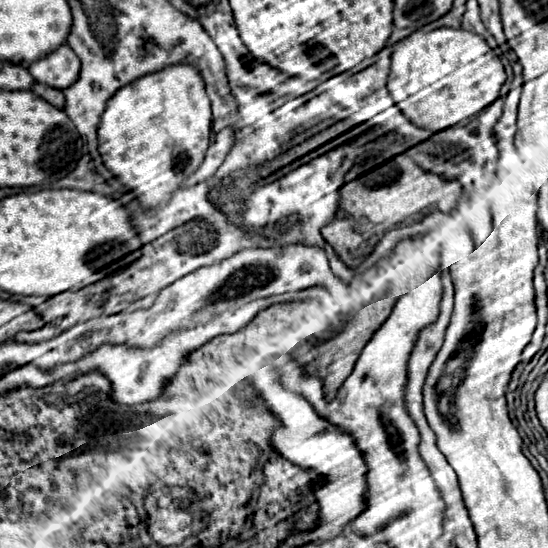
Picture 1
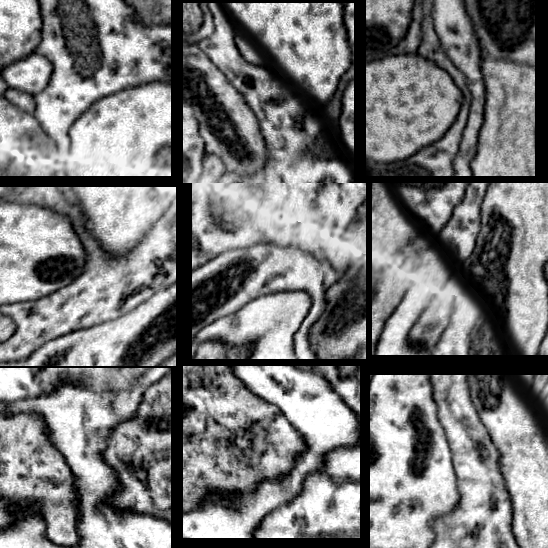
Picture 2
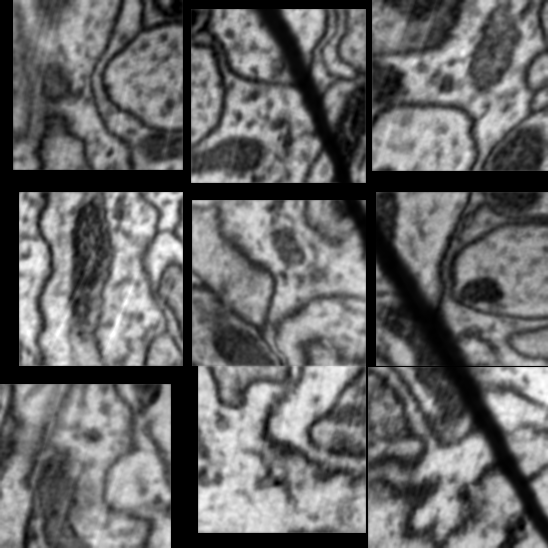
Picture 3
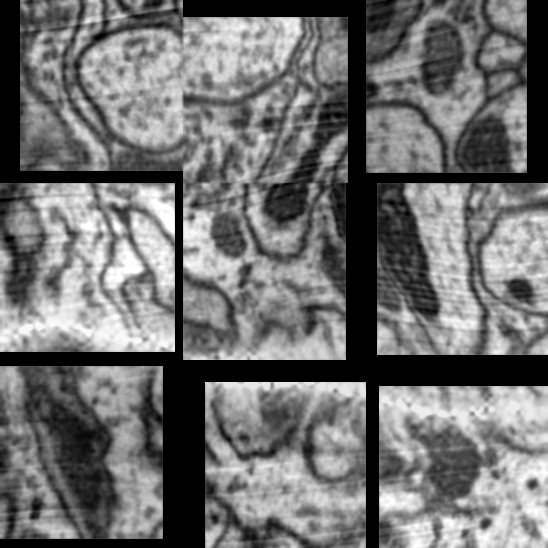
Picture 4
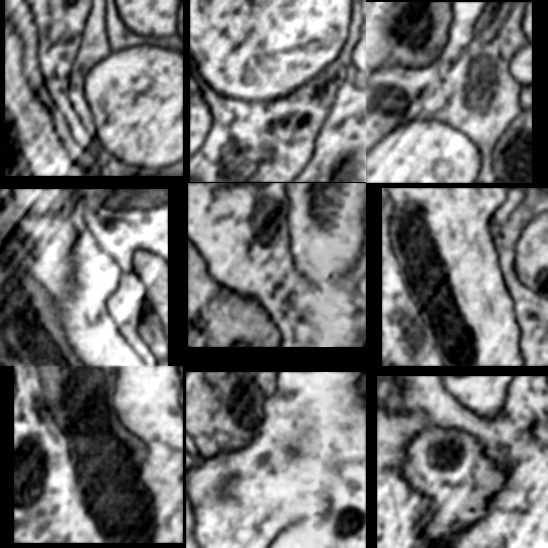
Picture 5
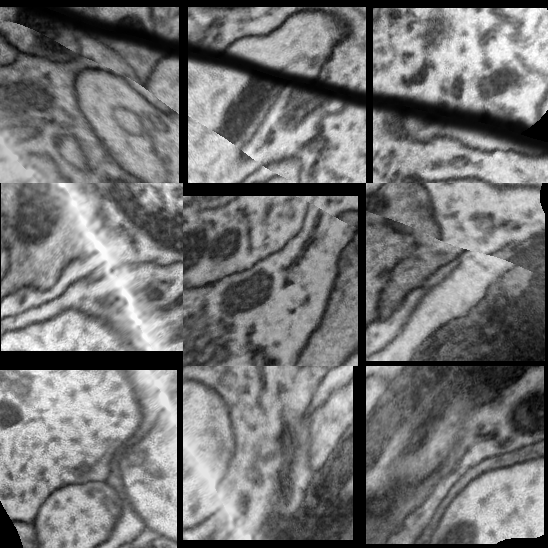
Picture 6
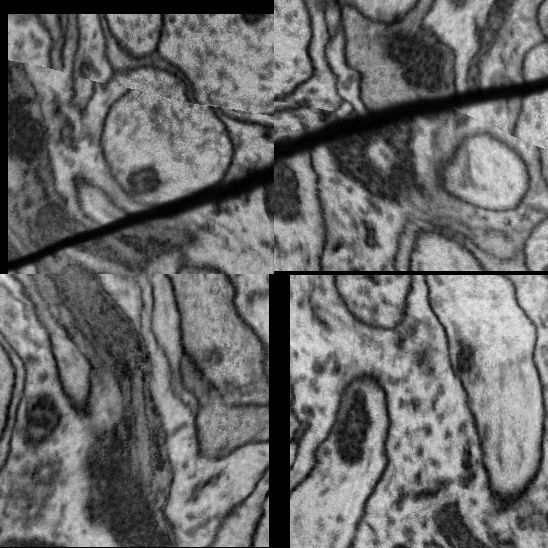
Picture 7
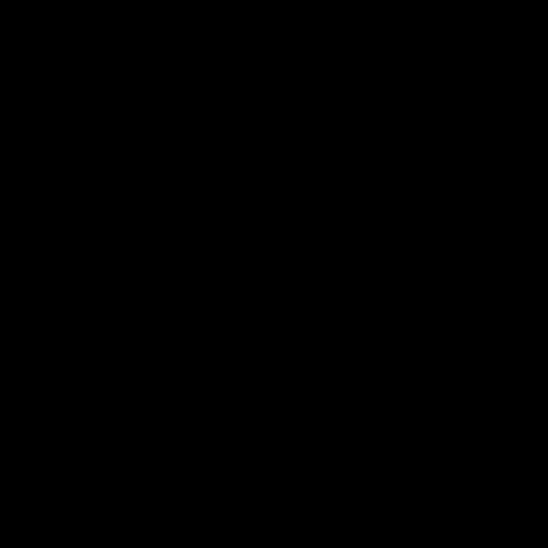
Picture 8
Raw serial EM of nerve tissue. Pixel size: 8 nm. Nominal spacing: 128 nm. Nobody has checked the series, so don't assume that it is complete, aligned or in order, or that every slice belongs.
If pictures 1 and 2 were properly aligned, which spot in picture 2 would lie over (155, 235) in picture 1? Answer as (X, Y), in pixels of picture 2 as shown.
(130, 238)

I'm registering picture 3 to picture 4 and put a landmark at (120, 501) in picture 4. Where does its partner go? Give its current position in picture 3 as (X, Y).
(116, 534)

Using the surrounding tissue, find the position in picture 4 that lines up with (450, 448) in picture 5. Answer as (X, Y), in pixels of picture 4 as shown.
(458, 470)

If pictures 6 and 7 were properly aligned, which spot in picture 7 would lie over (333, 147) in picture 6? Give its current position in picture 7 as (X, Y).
(366, 365)

